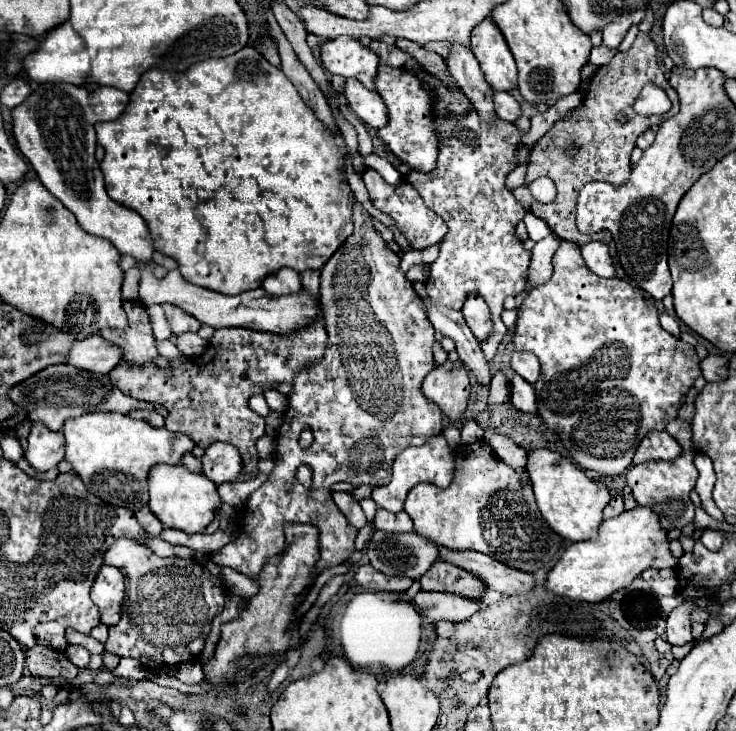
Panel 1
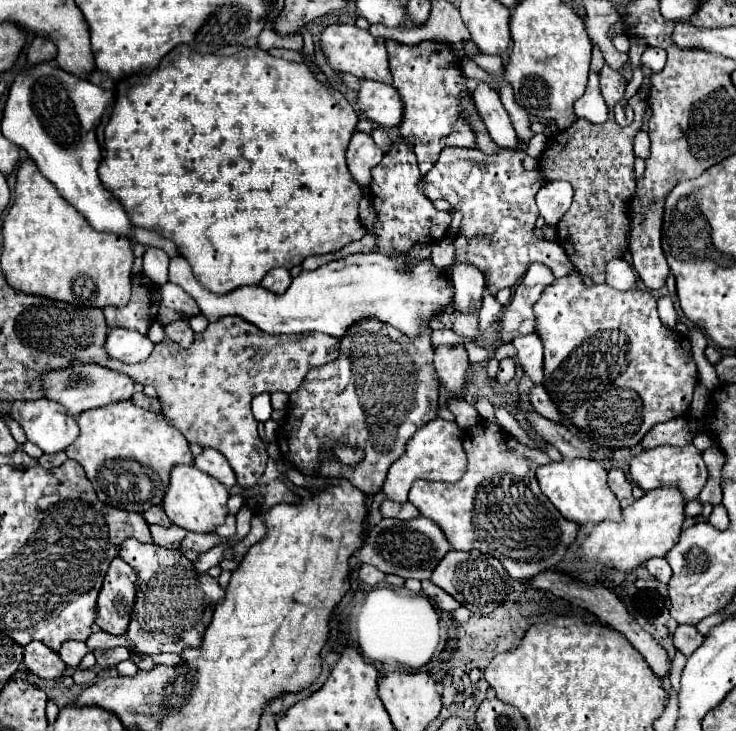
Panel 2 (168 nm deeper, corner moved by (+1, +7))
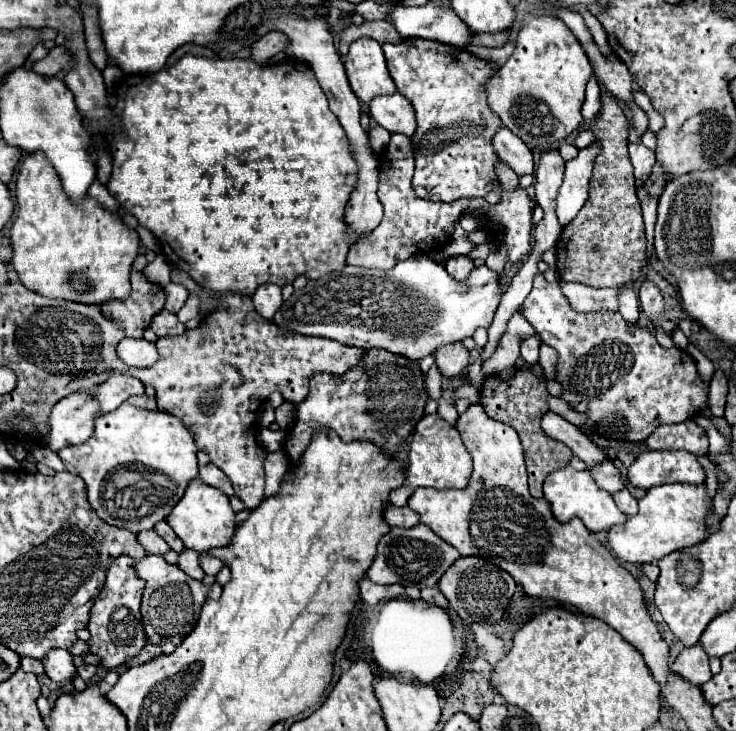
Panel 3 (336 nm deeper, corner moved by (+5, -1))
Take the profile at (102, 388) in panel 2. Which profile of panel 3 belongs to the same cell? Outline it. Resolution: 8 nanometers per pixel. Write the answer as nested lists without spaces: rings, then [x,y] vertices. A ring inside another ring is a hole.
[[[117,374],[111,376],[109,380],[105,380],[103,384],[95,386],[95,398],[101,404],[101,412],[113,412],[117,406],[121,406],[127,398],[143,394],[145,386],[141,380],[131,378],[127,374]]]

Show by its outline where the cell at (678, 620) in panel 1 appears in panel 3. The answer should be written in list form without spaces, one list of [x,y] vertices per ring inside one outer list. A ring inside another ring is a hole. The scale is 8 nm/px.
[[[699,644],[683,648],[683,652],[675,658],[671,670],[693,686],[703,686],[713,676],[709,672],[709,656]]]

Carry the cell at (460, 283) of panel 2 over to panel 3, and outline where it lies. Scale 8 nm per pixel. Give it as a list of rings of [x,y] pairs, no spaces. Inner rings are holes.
[[[453,256],[445,262],[445,270],[453,276],[453,278],[461,278],[465,280],[469,276],[469,272],[473,270],[473,260],[467,256]]]

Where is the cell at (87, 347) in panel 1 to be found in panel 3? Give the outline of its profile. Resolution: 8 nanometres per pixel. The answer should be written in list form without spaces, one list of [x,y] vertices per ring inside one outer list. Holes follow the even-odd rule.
[[[123,338],[117,346],[117,354],[123,362],[137,368],[149,368],[159,360],[159,352],[153,342],[147,342],[145,338]]]

